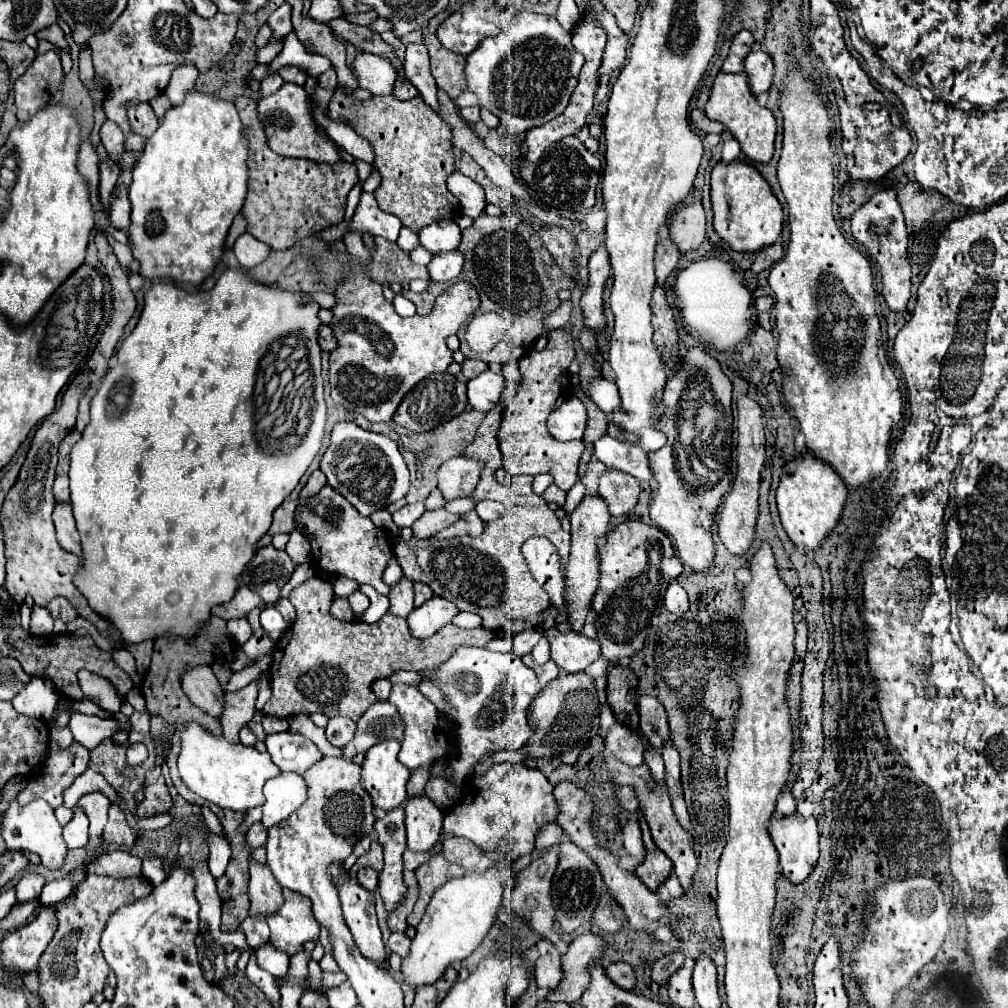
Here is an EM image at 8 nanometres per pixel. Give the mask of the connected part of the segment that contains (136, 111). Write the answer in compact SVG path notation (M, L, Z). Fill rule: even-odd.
M129 103L127 105L127 117L129 117L129 127L141 135L141 137L149 137L155 129L157 129L157 117L153 113L153 109L149 107L149 103Z

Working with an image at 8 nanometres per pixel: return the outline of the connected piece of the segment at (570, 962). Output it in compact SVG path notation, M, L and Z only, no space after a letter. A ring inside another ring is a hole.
M583 933L571 941L567 951L561 957L563 977L555 989L551 989L547 1001L579 1001L583 989L587 989L587 965L595 959L601 959L605 951L605 941L595 933Z

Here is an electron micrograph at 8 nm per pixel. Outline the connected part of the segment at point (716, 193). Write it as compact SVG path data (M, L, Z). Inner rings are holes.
M719 161L713 171L711 171L711 203L713 203L713 227L719 233L721 239L727 241L727 245L733 251L743 251L743 253L757 253L763 247L773 245L779 235L781 235L781 223L783 223L783 207L777 201L777 197L771 193L771 187L767 181L761 177L761 173L743 161L733 161L733 163L723 163Z

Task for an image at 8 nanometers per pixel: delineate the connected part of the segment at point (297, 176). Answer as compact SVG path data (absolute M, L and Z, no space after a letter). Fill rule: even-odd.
M239 97L235 103L239 111L239 119L243 121L243 135L247 137L249 143L249 155L247 155L247 169L249 169L249 181L247 181L247 197L241 213L247 219L247 231L257 237L259 241L267 243L271 249L289 249L293 247L299 239L309 237L319 233L325 227L337 225L343 221L345 205L347 205L347 193L351 187L359 181L357 177L357 167L347 161L337 161L333 165L329 163L315 163L311 159L291 159L291 157L281 157L273 153L267 145L263 125L259 125L257 119L257 101L249 97Z

